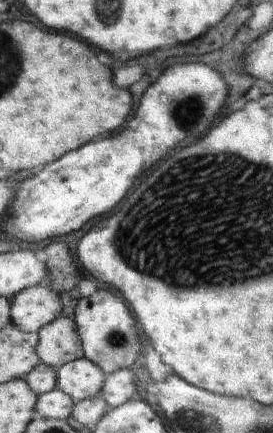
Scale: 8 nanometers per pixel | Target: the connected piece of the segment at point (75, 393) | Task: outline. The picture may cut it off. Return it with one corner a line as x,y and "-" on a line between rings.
79,358
56,370
57,387
74,402
95,397
102,391
106,375
87,358

